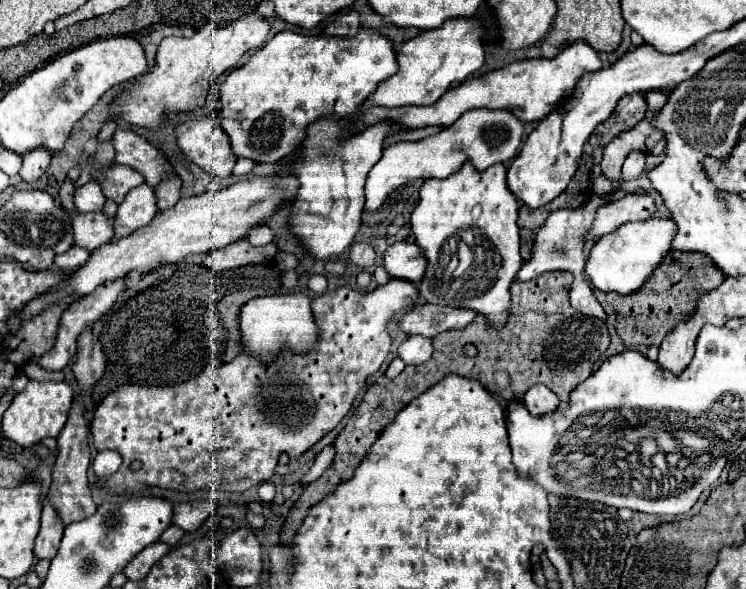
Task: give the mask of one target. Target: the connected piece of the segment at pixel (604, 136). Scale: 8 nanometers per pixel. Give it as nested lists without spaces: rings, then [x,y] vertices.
[[[629,94],[621,98],[613,114],[593,130],[593,134],[589,136],[589,144],[593,148],[607,146],[617,134],[633,128],[641,118],[645,118],[645,114],[647,114],[647,104],[643,94]]]

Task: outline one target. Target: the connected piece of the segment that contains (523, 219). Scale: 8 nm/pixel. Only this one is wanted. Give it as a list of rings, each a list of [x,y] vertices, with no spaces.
[[[547,204],[547,206],[541,206],[541,208],[535,208],[535,210],[531,210],[531,208],[525,208],[525,206],[521,206],[521,210],[519,210],[519,226],[523,228],[531,228],[531,230],[537,230],[541,224],[545,224],[545,220],[547,220],[547,216],[551,214],[551,206]]]

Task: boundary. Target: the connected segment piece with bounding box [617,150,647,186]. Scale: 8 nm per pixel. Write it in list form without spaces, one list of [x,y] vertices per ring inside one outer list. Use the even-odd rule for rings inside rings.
[[[639,150],[631,152],[631,154],[627,156],[623,168],[621,168],[621,178],[617,180],[617,184],[623,186],[625,182],[639,178],[639,176],[645,172],[645,158],[647,158],[647,156],[645,156],[643,152],[639,152]]]

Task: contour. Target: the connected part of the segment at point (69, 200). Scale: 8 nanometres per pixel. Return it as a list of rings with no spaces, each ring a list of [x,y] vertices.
[[[65,178],[65,182],[59,188],[59,200],[67,212],[73,212],[73,192],[75,192],[75,182],[71,178]]]

